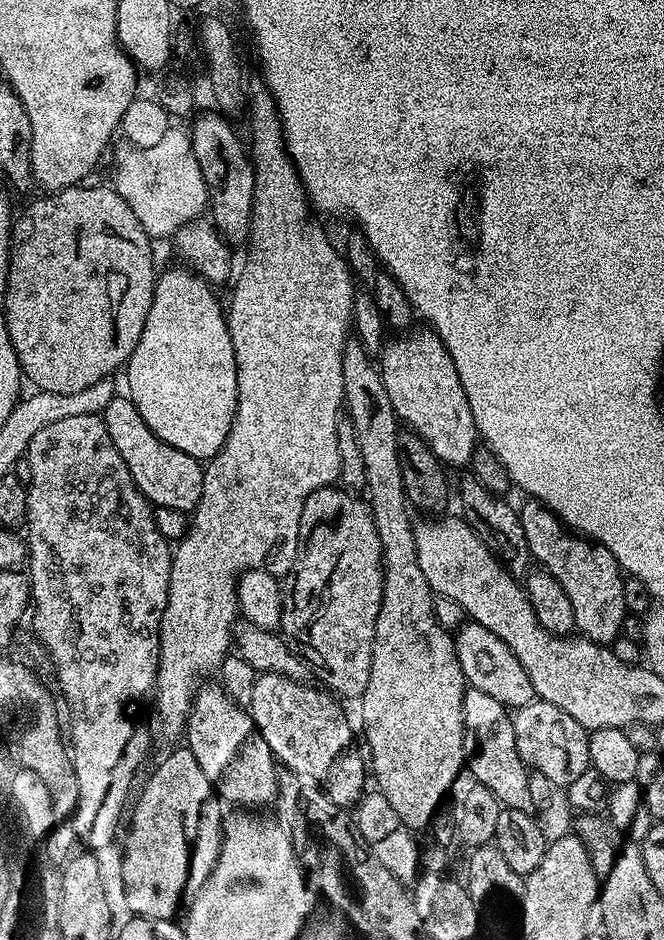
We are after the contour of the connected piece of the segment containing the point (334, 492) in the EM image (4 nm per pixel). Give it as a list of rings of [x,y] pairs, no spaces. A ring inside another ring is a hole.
[[[340,486],[314,490],[302,506],[300,541],[292,571],[282,580],[284,613],[279,631],[289,641],[301,644],[312,651],[310,660],[313,669],[320,668],[323,687],[337,697],[359,698],[370,682],[374,630],[378,622],[378,610],[382,606],[384,589],[384,555],[378,530],[374,526],[372,510],[359,495]]]

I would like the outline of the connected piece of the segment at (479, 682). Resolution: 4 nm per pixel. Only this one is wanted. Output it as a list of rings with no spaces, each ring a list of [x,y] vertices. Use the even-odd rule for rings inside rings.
[[[475,622],[465,623],[464,627],[454,636],[456,653],[458,654],[458,666],[462,666],[467,687],[482,690],[482,694],[490,694],[497,702],[502,702],[504,707],[515,710],[526,706],[532,700],[537,699],[534,686],[530,686],[530,678],[526,670],[522,670],[522,662],[514,658],[510,646],[498,638],[486,626]]]

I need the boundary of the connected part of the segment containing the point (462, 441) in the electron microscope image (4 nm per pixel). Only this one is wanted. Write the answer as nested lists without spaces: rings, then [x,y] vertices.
[[[418,326],[413,327],[411,330],[392,338],[396,340],[389,339],[384,345],[384,351],[381,352],[378,357],[380,377],[386,386],[386,394],[390,394],[390,402],[396,411],[397,421],[399,421],[401,425],[409,424],[407,427],[424,440],[425,446],[436,455],[437,459],[439,459],[443,465],[451,466],[451,464],[468,464],[472,460],[472,455],[476,452],[478,433],[476,431],[476,423],[474,422],[474,414],[470,414],[470,402],[466,402],[466,390],[462,390],[462,380],[458,378],[458,368],[454,366],[454,360],[450,358],[450,354],[446,350],[446,346],[442,340],[438,338],[438,334],[427,326],[419,327],[420,328],[418,328]]]

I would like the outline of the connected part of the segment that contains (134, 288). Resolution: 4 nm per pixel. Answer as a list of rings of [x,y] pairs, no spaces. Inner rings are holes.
[[[73,186],[70,188],[63,188],[61,192],[53,192],[51,194],[41,195],[41,200],[36,200],[24,213],[17,215],[14,220],[14,227],[10,233],[10,251],[8,253],[8,285],[6,286],[6,294],[2,298],[2,315],[6,318],[6,330],[10,334],[10,342],[16,351],[16,357],[20,363],[20,371],[25,377],[28,376],[36,383],[35,387],[42,392],[53,392],[54,394],[78,394],[78,390],[86,390],[86,386],[92,386],[94,382],[107,379],[113,374],[112,371],[116,367],[127,365],[130,354],[134,350],[134,346],[138,346],[138,338],[142,334],[142,326],[146,326],[146,314],[150,314],[150,302],[154,298],[154,290],[156,289],[156,277],[158,275],[158,267],[152,261],[152,247],[154,241],[152,237],[146,234],[146,230],[142,230],[142,222],[138,222],[138,218],[134,218],[134,210],[130,210],[130,206],[126,206],[126,202],[118,195],[115,187],[108,186],[108,188],[84,188],[88,186]]]

